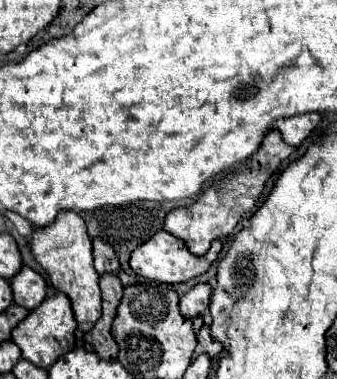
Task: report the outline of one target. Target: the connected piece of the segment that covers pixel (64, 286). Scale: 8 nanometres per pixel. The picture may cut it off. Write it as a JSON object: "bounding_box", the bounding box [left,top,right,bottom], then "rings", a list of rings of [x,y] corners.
{"bounding_box":[30,211,102,323],"rings":[[[62,211],[52,225],[36,229],[36,233],[30,237],[30,245],[36,261],[50,275],[52,285],[70,297],[74,319],[78,323],[96,323],[102,315],[102,299],[98,287],[100,275],[92,265],[92,239],[86,233],[86,223],[82,217],[72,211]]]}

